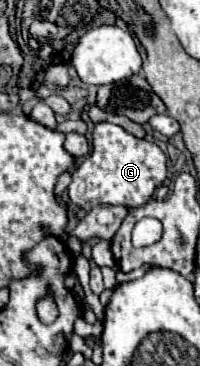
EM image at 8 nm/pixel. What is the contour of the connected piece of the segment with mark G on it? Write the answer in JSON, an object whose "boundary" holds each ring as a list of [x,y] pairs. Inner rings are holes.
{"boundary":[[[97,124],[89,158],[71,174],[73,180],[67,188],[69,198],[85,212],[99,204],[119,204],[125,208],[143,206],[167,178],[165,162],[167,156],[157,144],[139,140],[115,124]]]}

